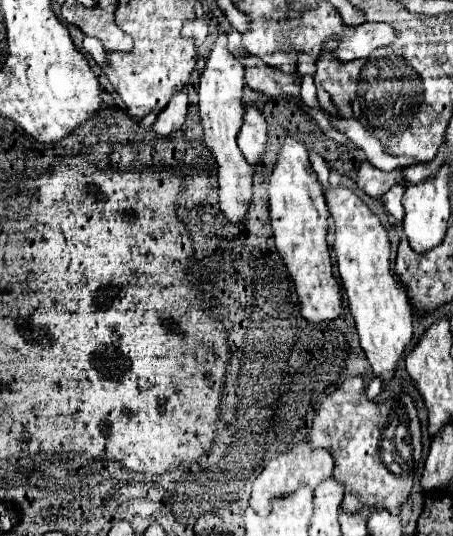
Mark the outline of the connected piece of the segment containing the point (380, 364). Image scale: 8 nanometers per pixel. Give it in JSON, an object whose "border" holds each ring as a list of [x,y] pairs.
{"border":[[[330,184],[324,196],[334,218],[334,252],[338,258],[338,272],[348,296],[348,308],[356,322],[360,346],[372,366],[374,376],[384,384],[390,380],[404,348],[412,340],[412,306],[400,278],[390,266],[390,240],[388,230],[380,218],[362,202],[350,188]]]}

